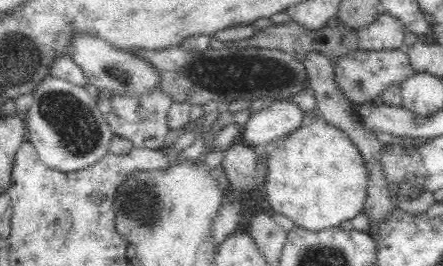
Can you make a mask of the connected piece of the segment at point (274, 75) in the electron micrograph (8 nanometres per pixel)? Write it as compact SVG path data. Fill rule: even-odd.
M179 45L172 48L155 50L137 49L133 54L147 60L161 76L159 89L173 102L187 103L189 106L204 106L210 101L230 103L239 100L263 100L264 106L269 99L288 100L299 91L308 79L304 62L291 54L278 49L211 47L205 51L191 52Z

